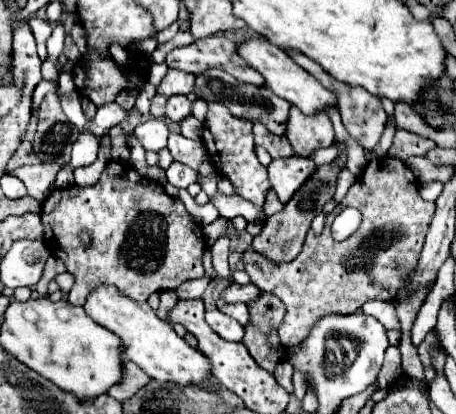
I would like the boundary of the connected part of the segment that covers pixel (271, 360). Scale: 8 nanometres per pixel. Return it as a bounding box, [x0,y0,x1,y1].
[242,291,284,373]

